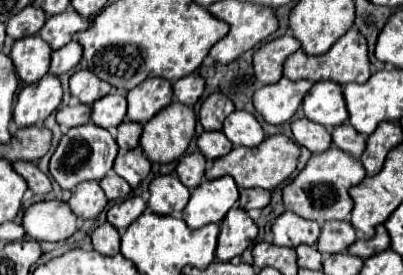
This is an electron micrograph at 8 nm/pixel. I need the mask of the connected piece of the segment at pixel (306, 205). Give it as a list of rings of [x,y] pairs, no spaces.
[[[332,146],[330,150],[326,150],[322,154],[312,154],[306,168],[292,180],[292,184],[288,184],[284,188],[284,192],[282,192],[284,206],[286,206],[286,210],[292,210],[302,218],[318,220],[320,224],[324,224],[328,220],[348,220],[350,212],[354,208],[354,202],[352,202],[348,190],[352,186],[356,186],[360,180],[364,180],[364,176],[366,176],[366,172],[364,172],[364,166],[360,160],[356,160],[350,154],[342,152],[340,148]]]

